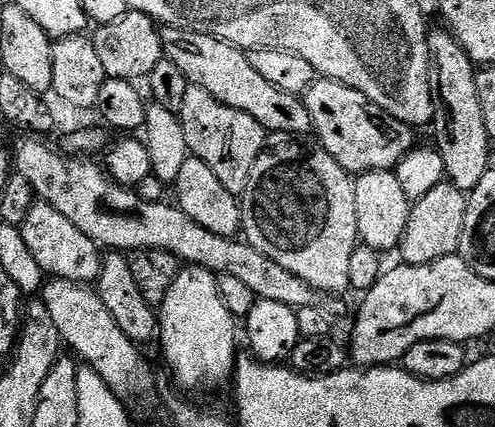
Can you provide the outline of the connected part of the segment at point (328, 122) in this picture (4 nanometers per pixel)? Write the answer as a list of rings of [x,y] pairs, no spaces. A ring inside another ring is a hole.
[[[317,79],[305,95],[309,107],[309,119],[314,136],[319,136],[318,144],[344,171],[352,175],[391,171],[399,160],[416,148],[416,130],[410,125],[393,119],[377,103],[365,99],[361,91],[345,87],[336,81]]]

